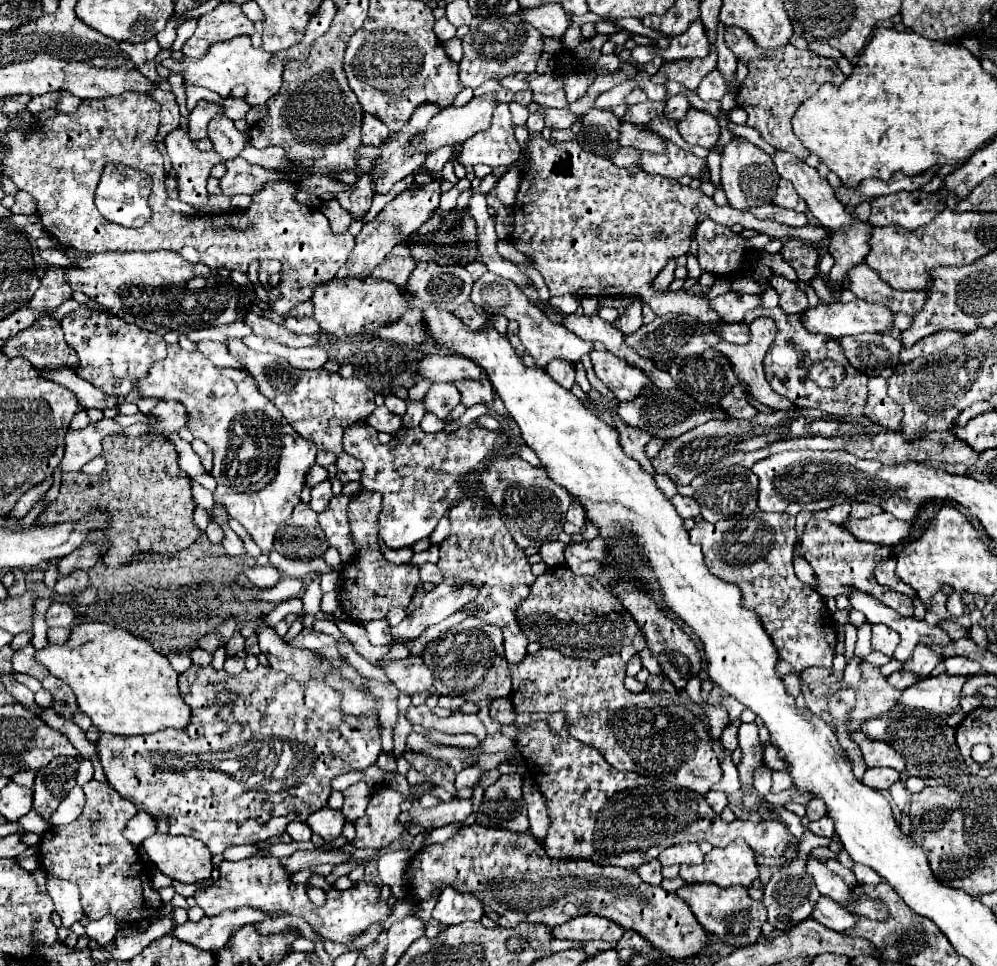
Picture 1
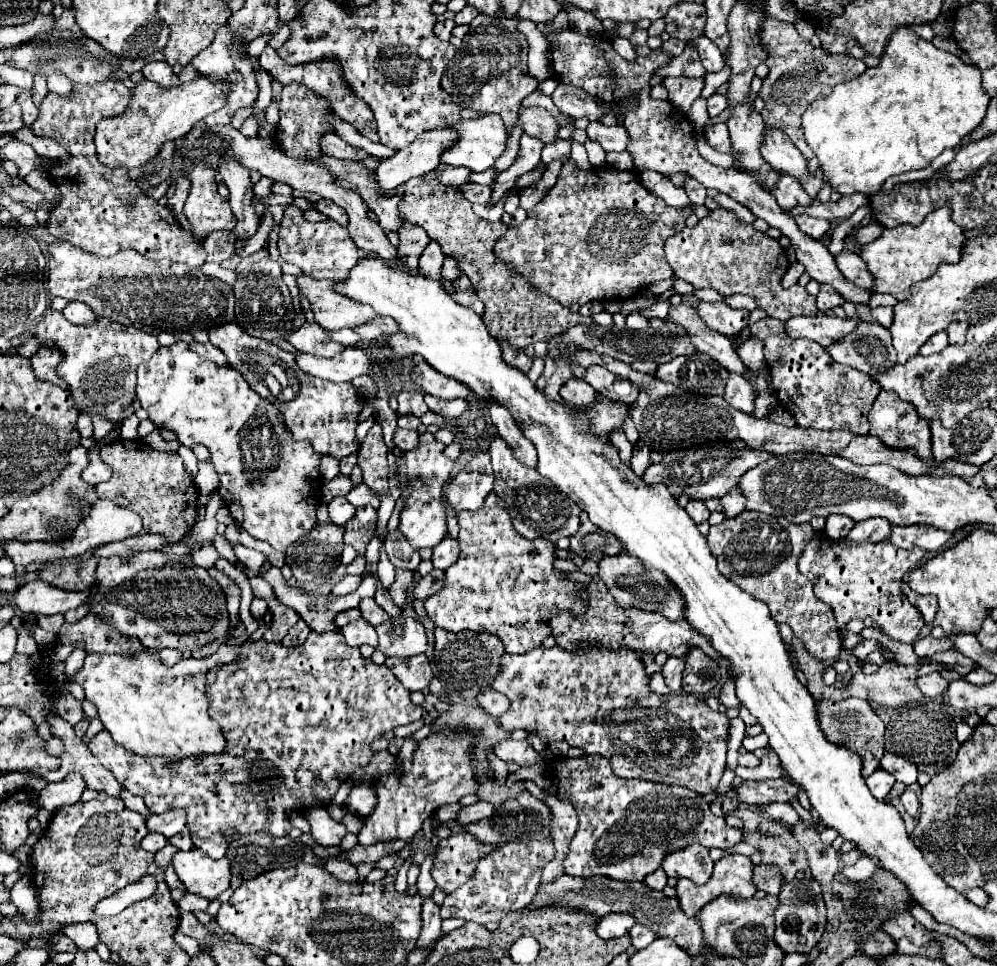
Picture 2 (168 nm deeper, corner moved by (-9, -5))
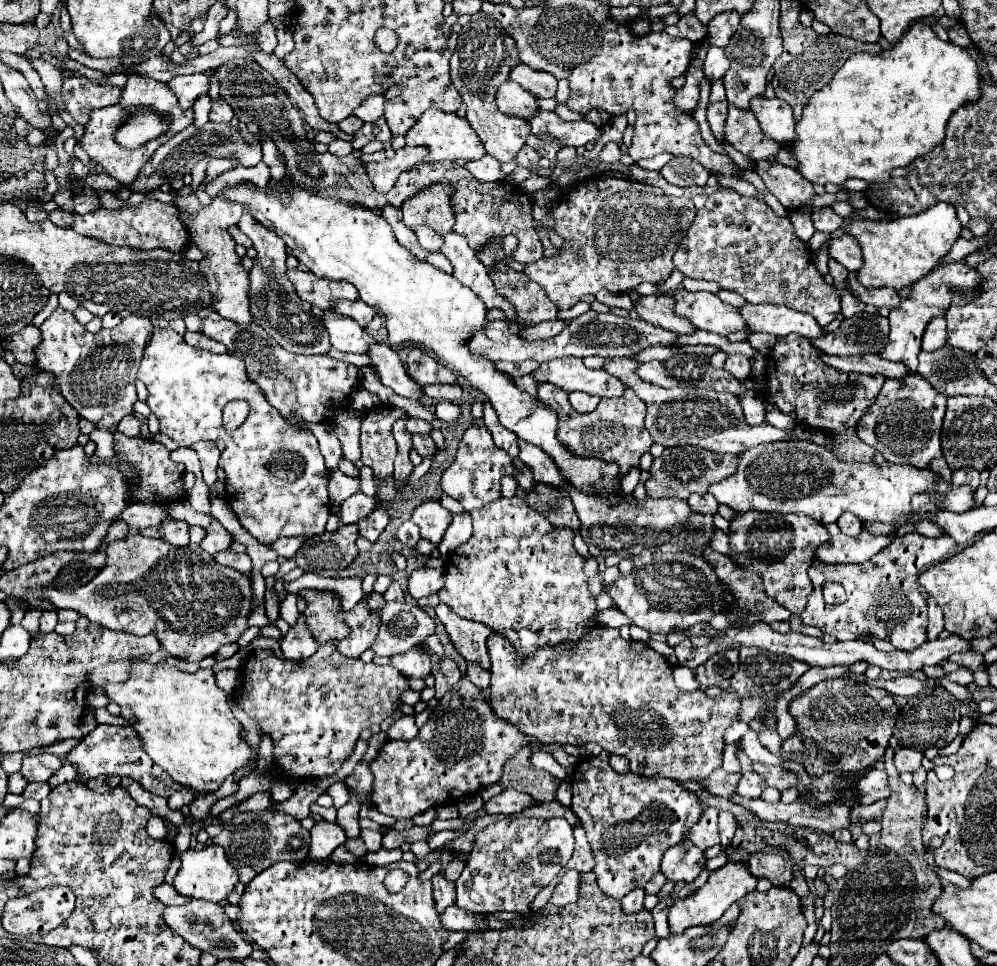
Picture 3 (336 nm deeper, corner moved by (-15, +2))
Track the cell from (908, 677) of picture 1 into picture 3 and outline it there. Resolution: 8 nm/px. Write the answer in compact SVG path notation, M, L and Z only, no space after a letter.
M959 668L953 674L945 674L945 678L951 680L951 682L955 682L955 684L961 684L961 686L967 686L967 684L973 682L973 674L967 668Z

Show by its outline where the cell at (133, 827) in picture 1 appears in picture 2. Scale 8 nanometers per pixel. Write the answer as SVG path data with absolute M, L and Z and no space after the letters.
M167 811L165 815L151 815L147 821L149 831L163 833L167 839L185 827L185 811Z

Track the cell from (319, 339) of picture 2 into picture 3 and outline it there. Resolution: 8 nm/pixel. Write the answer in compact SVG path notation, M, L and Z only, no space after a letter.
M327 310L323 314L323 326L329 332L331 346L341 352L365 354L365 350L375 344L375 340L351 318Z

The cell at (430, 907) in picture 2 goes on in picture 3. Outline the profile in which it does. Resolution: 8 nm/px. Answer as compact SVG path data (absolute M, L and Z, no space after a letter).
M433 876L433 898L439 914L449 908L455 902L455 886L453 882L447 882L443 876Z

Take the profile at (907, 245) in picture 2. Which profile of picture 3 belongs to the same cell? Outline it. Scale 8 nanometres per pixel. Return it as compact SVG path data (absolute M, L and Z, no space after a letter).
M937 202L933 208L915 214L901 216L891 222L875 222L875 220L853 220L845 226L845 232L859 240L863 250L865 264L857 272L859 282L865 288L893 288L903 290L927 276L937 262L949 254L951 246L959 240L961 222L957 220L957 212L947 202Z

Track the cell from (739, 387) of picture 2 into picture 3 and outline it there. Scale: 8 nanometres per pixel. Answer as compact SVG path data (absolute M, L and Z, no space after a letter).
M731 354L727 358L727 362L725 362L725 370L731 372L739 380L739 384L745 384L749 380L749 376L751 376L751 364L741 354Z

